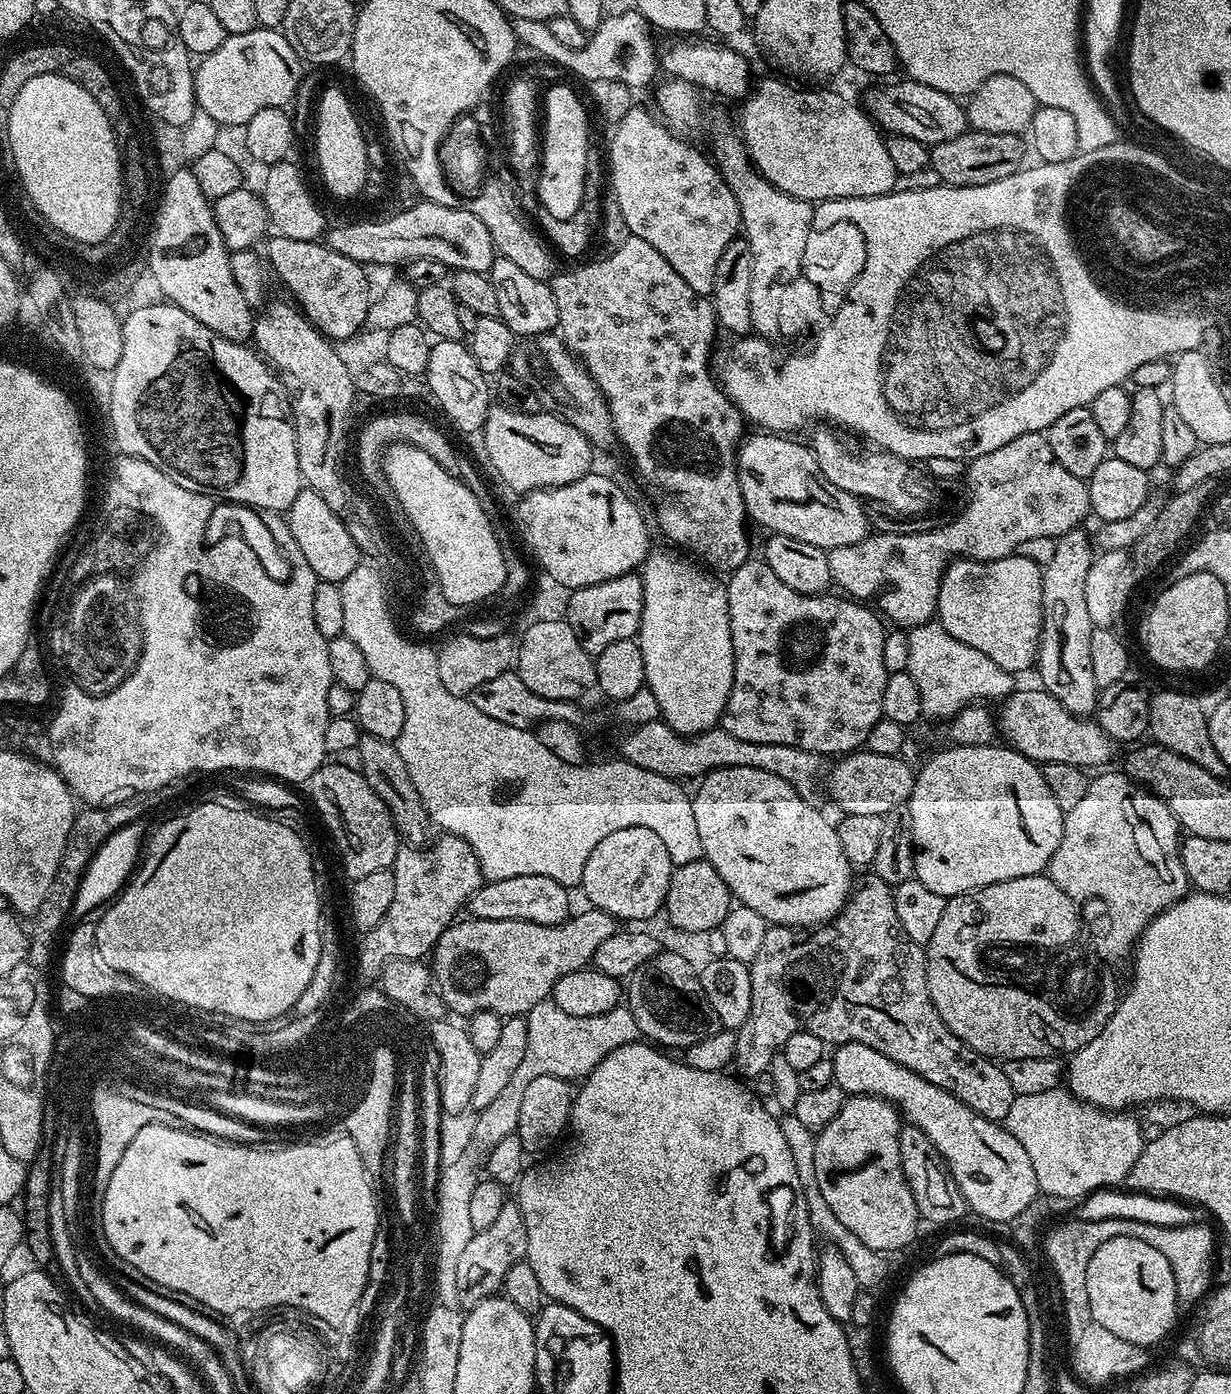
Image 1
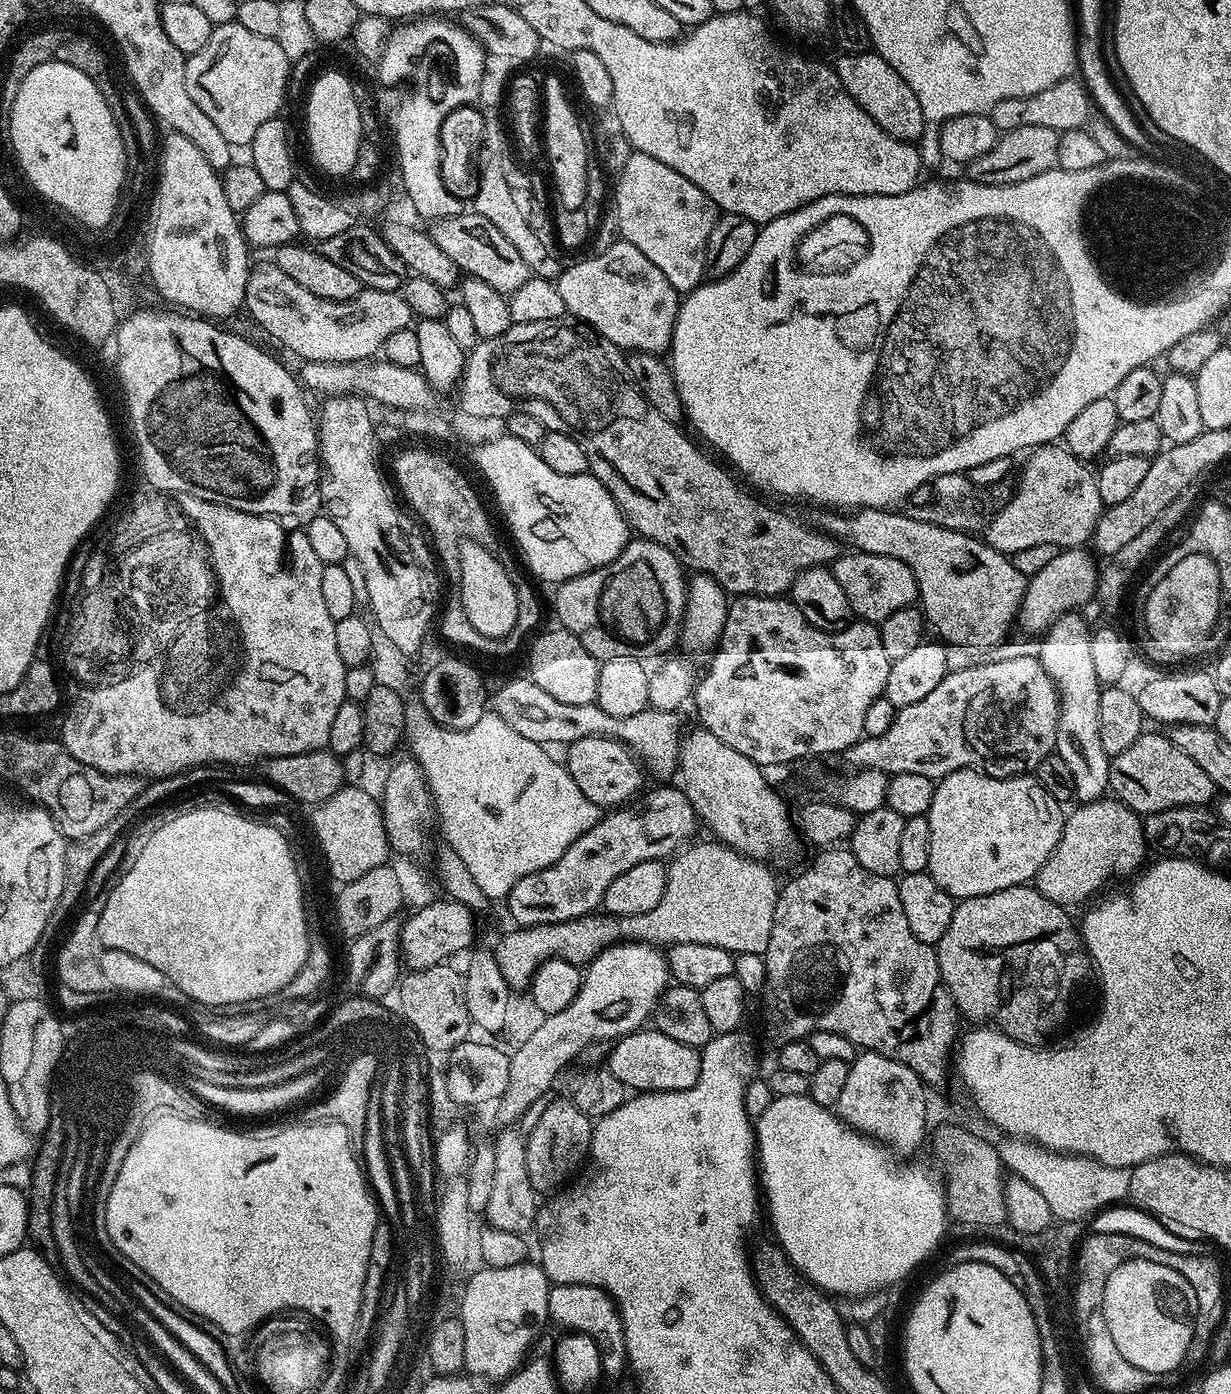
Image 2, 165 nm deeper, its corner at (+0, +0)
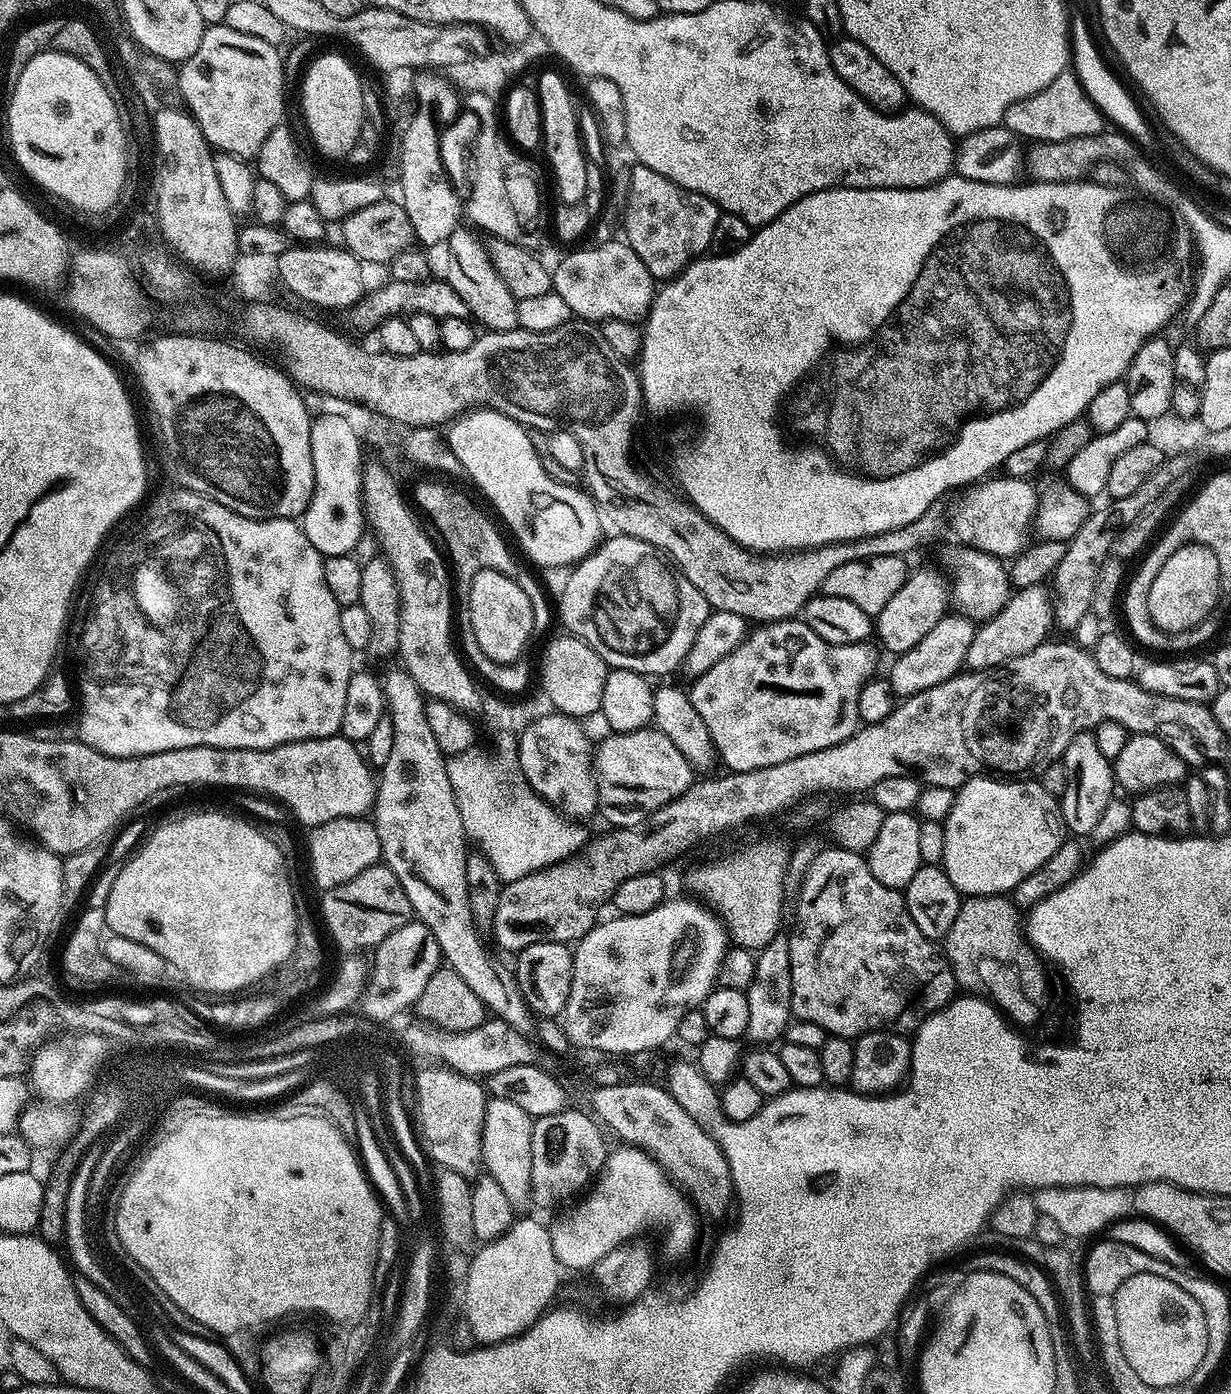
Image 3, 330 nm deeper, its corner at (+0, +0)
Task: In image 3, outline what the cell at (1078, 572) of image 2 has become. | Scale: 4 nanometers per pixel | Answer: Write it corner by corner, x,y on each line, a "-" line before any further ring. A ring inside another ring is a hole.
1032,586
1013,591
1006,606
977,627
974,642
970,642
970,650
966,650
964,663
973,672
984,672
1022,654
1030,654
1030,650
1049,639
1048,630
1053,626
1052,601
1047,587

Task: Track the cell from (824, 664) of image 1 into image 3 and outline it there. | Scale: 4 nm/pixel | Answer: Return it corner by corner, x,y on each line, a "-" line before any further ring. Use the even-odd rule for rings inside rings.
800,618
764,622
757,628
760,629
757,632
756,629
751,631
733,652
726,654
726,658
722,658
722,662
714,662
710,670
706,670
691,681
690,695
694,710
702,714
702,722
706,722
708,737
712,739
712,747
716,750
719,763
724,763
728,772
749,772
750,770
762,770
766,766
778,766
778,762
790,762
790,758
802,758
802,754
814,754
818,750
826,750
853,736
861,723
858,714
858,694
861,693
861,686
867,680
873,679
875,673
872,671
876,668
876,660
872,657
867,643
831,644
818,638
818,634
814,634
814,630
810,630
810,626

